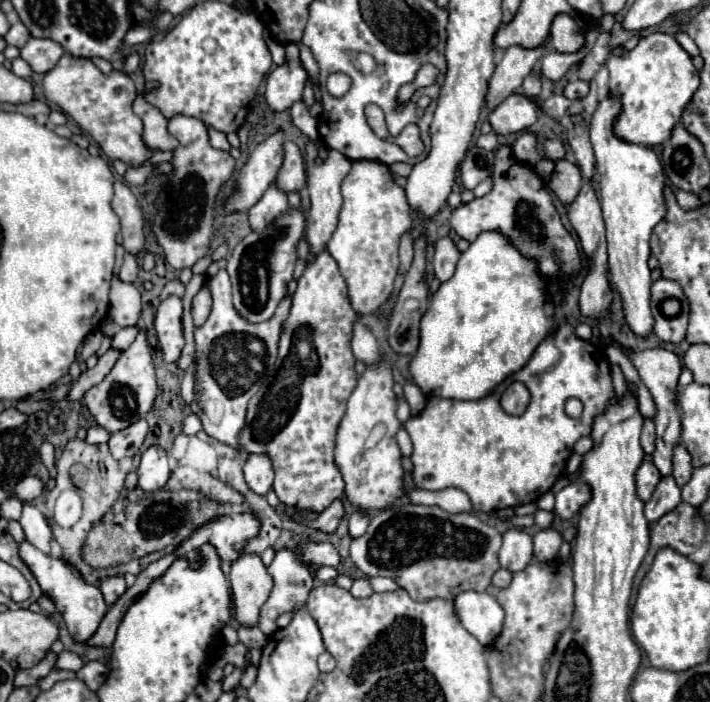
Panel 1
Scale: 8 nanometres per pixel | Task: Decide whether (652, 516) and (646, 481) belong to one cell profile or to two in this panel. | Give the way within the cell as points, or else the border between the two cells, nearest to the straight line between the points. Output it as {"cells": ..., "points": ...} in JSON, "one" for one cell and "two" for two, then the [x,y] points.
{"cells":"two","points":[[644,503],[648,502],[653,497],[653,492],[655,491],[655,488],[659,485],[659,482],[662,480],[662,477]]}

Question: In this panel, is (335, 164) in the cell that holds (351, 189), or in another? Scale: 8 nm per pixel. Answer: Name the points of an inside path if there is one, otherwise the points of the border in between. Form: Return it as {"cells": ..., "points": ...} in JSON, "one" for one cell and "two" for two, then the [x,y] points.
{"cells":"two","points":[[326,249],[326,245],[329,243],[333,232],[337,229],[339,212],[343,205],[341,182],[350,172],[353,161]]}

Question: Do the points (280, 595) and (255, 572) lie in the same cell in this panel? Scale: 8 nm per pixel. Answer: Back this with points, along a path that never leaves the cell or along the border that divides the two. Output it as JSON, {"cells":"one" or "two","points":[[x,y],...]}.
{"cells":"two","points":[[257,625],[261,606],[269,598],[269,594],[274,586],[273,579],[267,568]]}

